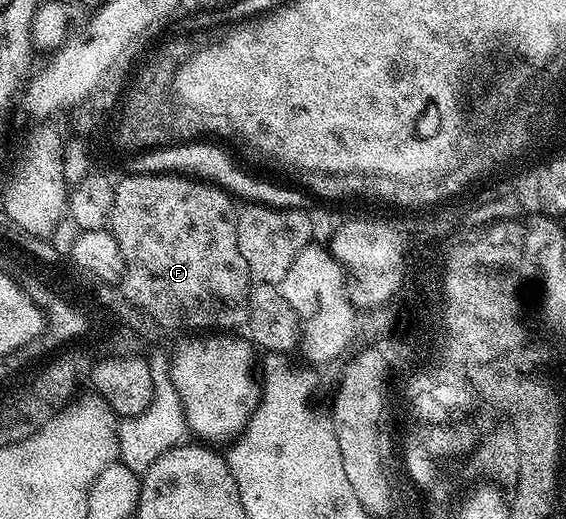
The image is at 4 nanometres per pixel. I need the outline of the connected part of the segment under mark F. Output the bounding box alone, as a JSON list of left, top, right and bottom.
[108,173,252,330]

